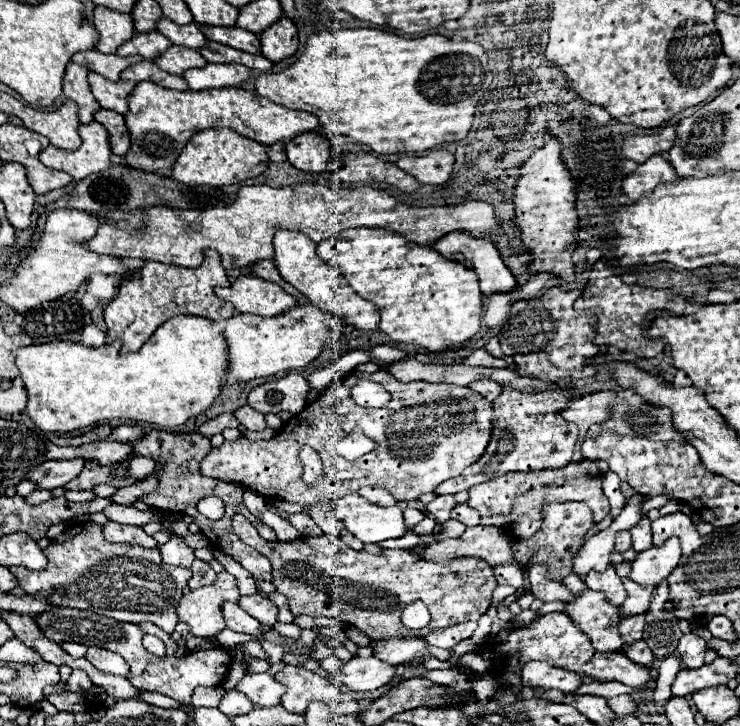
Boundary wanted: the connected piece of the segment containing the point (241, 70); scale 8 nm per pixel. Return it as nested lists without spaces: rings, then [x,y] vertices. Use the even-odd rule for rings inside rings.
[[[206,64],[204,68],[190,68],[184,78],[192,90],[240,86],[250,78],[250,68],[244,64]]]

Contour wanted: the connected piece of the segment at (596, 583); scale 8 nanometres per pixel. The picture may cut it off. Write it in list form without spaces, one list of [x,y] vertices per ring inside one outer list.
[[[612,566],[606,568],[606,572],[590,572],[586,576],[586,586],[590,590],[598,590],[606,594],[606,600],[614,606],[620,606],[626,600],[626,590]]]

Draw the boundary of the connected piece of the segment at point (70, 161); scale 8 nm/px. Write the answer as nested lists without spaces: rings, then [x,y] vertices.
[[[90,122],[86,126],[78,128],[82,146],[78,150],[62,150],[56,146],[48,146],[38,154],[44,166],[54,170],[64,170],[74,180],[82,180],[90,174],[108,170],[110,164],[110,144],[108,144],[108,132],[104,132],[104,126],[98,122]]]

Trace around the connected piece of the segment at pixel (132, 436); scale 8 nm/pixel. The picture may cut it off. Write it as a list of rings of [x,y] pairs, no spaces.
[[[122,424],[122,426],[112,428],[112,432],[110,432],[108,440],[112,440],[112,442],[134,442],[134,440],[138,440],[142,434],[144,434],[144,430],[142,430],[142,428]]]

